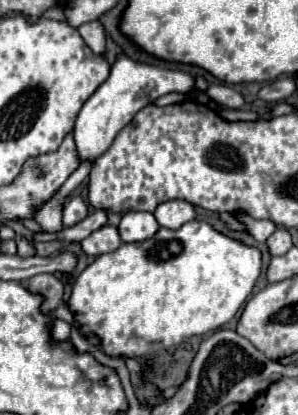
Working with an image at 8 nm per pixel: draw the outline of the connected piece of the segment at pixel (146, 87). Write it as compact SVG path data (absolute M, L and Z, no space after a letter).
M121 54L117 58L117 62L113 64L109 78L95 90L95 94L83 104L81 112L77 114L77 120L73 126L73 138L75 138L79 160L95 162L101 154L105 154L111 148L111 144L115 142L117 134L133 120L133 116L143 106L151 104L155 98L169 94L169 92L189 94L193 90L193 86L195 86L193 78L185 72L139 64Z

